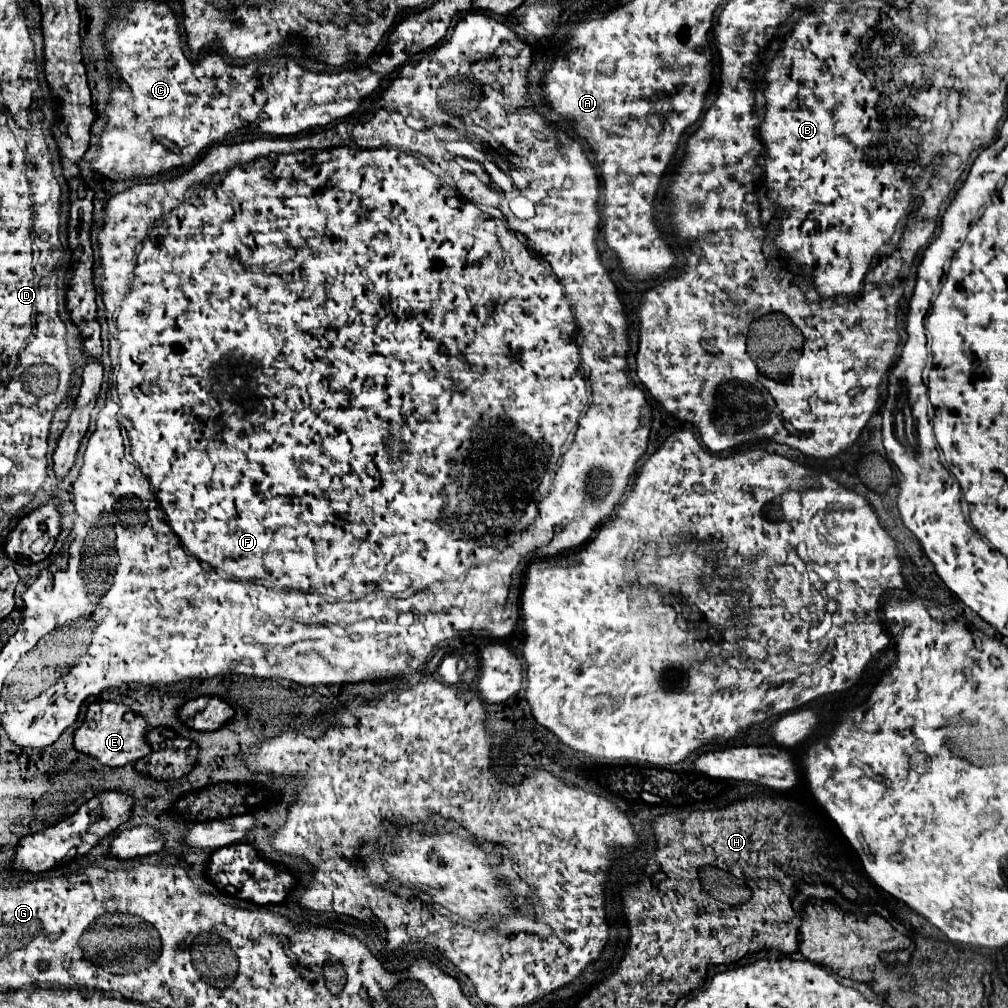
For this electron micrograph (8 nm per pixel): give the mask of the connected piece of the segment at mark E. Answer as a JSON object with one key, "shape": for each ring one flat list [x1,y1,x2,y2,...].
{"shape":[[94,702,88,706,82,726,74,732,74,748,82,754,96,758,100,764,120,768,150,754,150,746,146,744,144,734,146,734,146,720,130,712,126,704]]}

